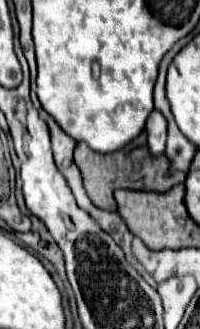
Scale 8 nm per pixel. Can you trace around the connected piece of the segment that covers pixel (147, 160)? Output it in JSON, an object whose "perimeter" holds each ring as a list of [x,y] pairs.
{"perimeter":[[[140,134],[124,152],[114,152],[108,156],[98,156],[92,152],[86,144],[78,144],[74,150],[74,162],[80,168],[82,174],[82,184],[96,208],[104,208],[114,212],[116,210],[116,200],[114,200],[114,190],[116,188],[126,188],[126,190],[138,190],[138,192],[168,192],[172,186],[184,182],[184,174],[176,172],[170,174],[170,164],[166,156],[150,156],[148,146],[146,146],[146,134]]]}

